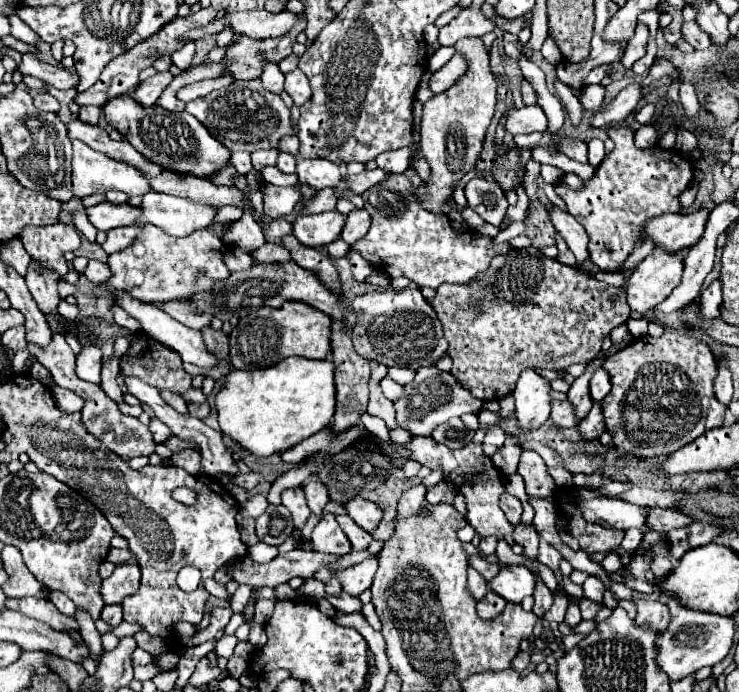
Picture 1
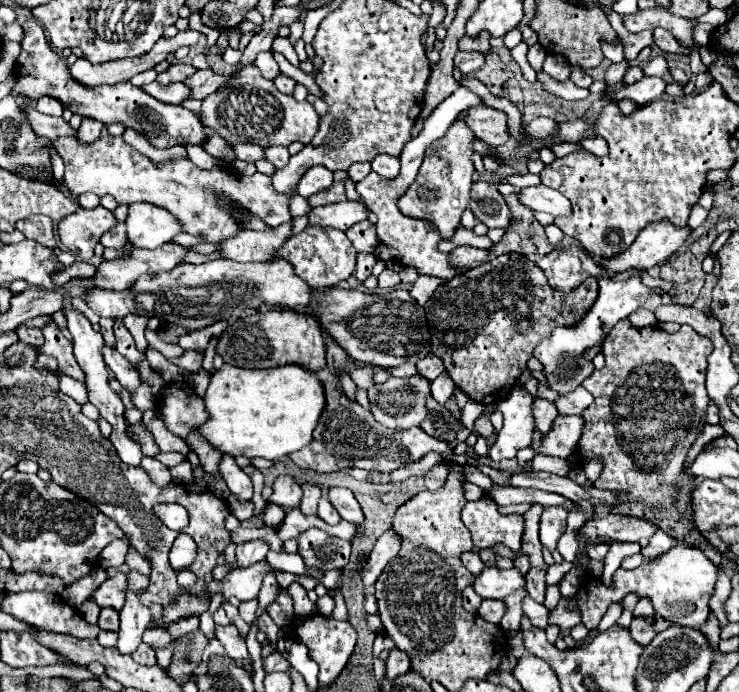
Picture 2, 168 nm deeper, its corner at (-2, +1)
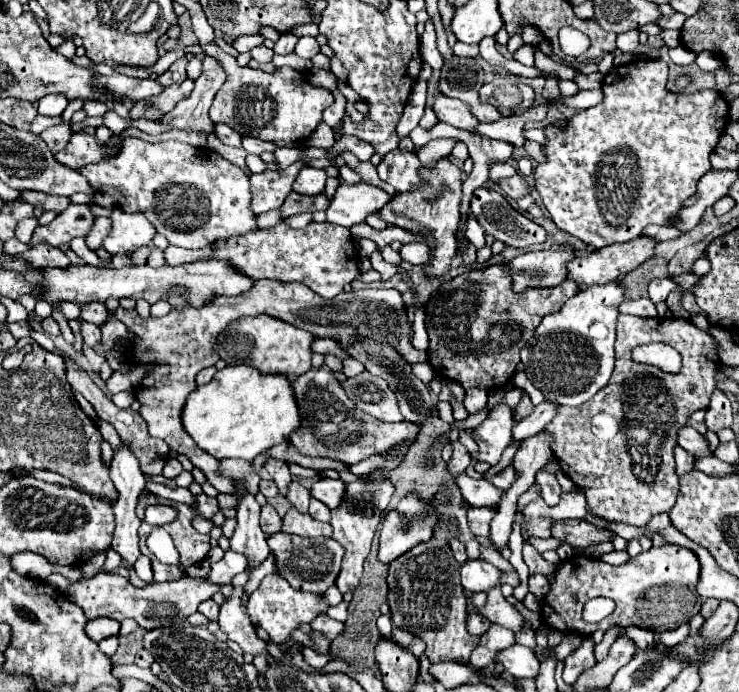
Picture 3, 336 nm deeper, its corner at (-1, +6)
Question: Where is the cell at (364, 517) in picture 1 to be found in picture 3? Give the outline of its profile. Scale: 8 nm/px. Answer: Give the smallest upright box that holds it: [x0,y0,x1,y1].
[311,479,345,509]

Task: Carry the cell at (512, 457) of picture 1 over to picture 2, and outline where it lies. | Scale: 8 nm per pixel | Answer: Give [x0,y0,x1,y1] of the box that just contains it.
[490,388,534,462]

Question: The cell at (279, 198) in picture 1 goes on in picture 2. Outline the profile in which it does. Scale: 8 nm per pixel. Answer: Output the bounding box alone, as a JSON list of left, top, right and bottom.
[52,136,296,244]

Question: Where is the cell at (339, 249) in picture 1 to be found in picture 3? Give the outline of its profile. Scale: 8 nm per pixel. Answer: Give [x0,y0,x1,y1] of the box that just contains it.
[215,223,359,299]

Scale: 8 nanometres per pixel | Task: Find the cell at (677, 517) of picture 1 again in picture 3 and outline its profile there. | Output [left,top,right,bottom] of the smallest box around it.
[551,519,615,549]

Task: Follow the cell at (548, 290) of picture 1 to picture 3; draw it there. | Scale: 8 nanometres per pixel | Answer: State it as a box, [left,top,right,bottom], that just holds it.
[425,265,579,391]

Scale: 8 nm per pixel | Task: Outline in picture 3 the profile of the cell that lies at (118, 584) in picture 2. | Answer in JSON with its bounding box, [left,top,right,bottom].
[67,571,221,629]

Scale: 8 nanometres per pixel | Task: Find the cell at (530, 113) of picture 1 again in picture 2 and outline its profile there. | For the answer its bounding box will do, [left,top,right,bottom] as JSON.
[462,106,508,146]

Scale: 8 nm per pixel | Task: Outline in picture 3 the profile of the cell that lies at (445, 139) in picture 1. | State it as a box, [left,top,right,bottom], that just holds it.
[379,157,461,275]

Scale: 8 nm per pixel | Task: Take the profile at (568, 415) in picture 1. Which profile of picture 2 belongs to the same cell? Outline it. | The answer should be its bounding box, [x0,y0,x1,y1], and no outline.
[532,398,556,432]

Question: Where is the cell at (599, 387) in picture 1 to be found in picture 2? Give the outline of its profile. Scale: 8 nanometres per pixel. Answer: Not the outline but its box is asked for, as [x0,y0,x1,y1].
[554,386,592,416]

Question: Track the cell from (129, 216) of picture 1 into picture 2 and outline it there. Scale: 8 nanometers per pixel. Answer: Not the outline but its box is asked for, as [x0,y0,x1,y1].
[56,206,114,260]

